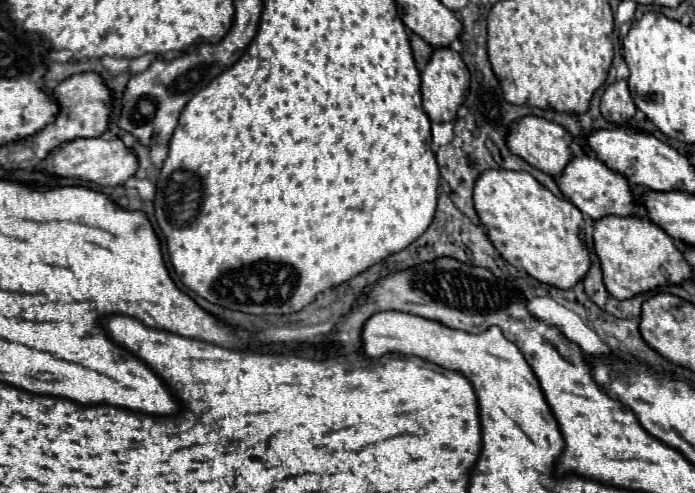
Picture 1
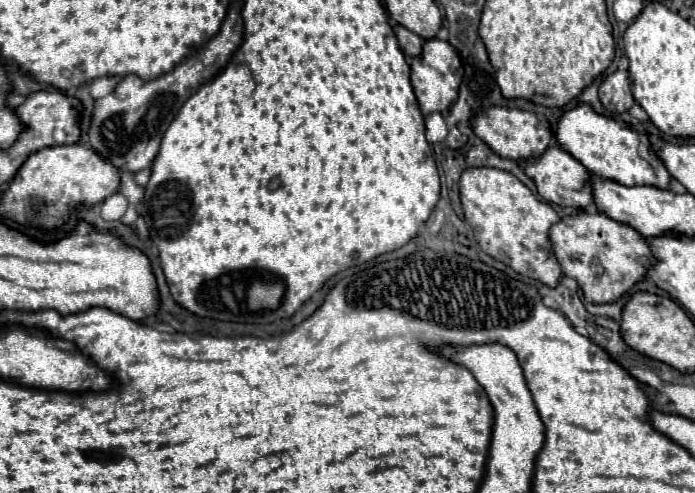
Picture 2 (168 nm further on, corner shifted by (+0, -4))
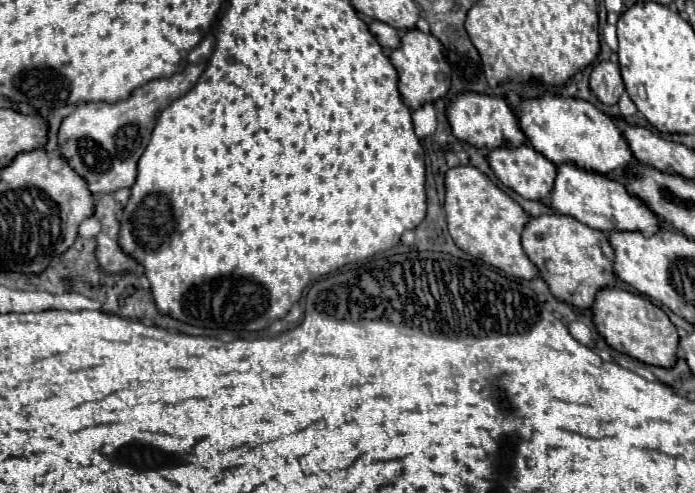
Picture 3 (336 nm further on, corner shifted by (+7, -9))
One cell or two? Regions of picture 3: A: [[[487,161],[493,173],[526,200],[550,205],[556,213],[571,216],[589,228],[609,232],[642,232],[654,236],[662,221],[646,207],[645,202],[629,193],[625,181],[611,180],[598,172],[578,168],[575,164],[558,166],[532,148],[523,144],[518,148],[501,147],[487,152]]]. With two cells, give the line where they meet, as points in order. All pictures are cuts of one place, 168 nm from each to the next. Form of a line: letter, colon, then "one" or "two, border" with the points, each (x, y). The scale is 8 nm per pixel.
A: two, border (557, 167), (550, 194), (550, 204)

